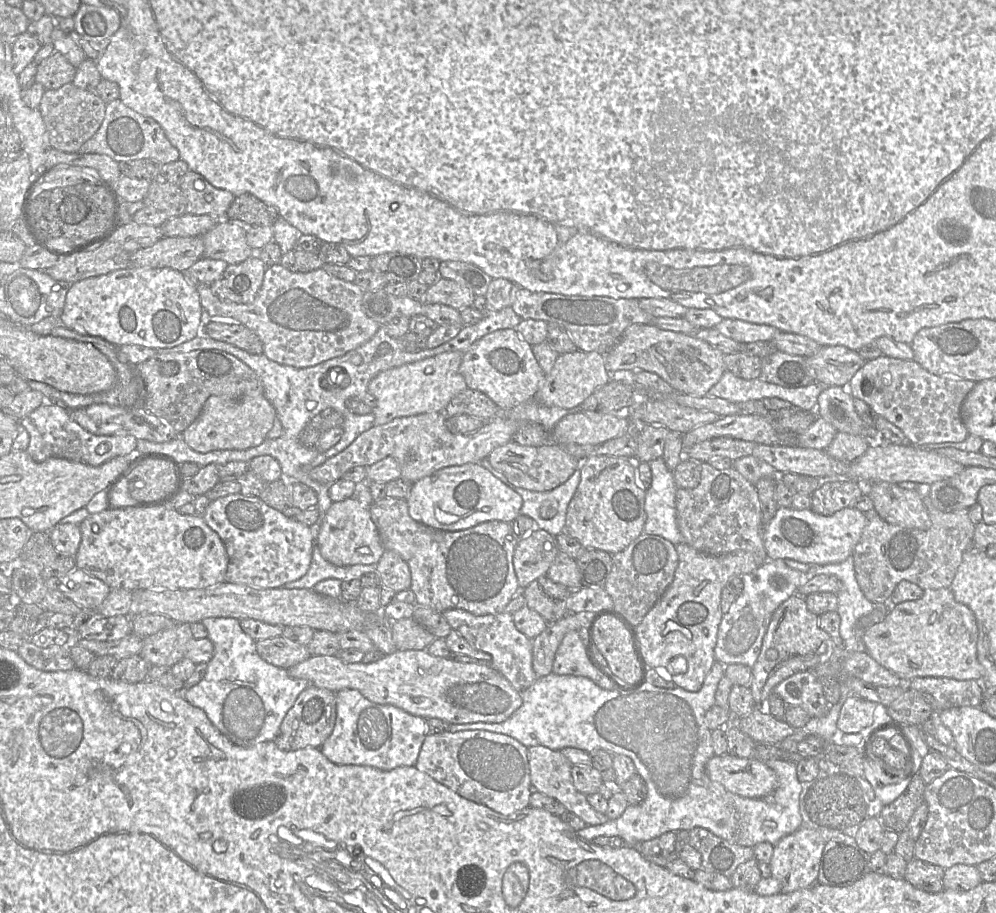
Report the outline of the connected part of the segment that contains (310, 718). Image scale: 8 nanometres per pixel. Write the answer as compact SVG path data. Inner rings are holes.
M310 685L299 694L295 703L287 712L273 742L283 751L320 748L331 735L335 726L336 707L336 695L334 692Z

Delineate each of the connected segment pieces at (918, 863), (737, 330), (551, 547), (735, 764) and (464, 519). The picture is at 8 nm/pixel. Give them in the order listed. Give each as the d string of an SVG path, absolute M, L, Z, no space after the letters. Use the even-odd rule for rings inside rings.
M913 858L907 862L904 879L917 889L938 893L944 890L944 871L941 866Z
M723 318L713 328L716 328L724 336L739 343L771 341L778 332L781 332L771 325L757 324L732 318Z
M534 529L517 542L513 566L521 591L547 575L559 552L556 536L541 529Z
M729 754L714 755L705 767L708 777L723 785L728 791L747 798L762 798L777 787L777 776L763 761L754 758L738 758Z
M480 463L442 468L411 485L406 499L411 518L445 531L460 531L489 520L510 522L519 516L523 499Z

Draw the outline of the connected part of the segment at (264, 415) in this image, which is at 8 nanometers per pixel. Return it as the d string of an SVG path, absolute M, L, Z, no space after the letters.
M264 395L237 400L210 396L198 418L181 434L181 438L192 450L200 453L246 450L259 446L267 438L276 417L275 408Z

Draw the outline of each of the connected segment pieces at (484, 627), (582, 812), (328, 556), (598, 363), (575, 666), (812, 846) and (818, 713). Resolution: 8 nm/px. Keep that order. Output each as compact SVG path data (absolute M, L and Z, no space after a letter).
M450 609L442 614L452 630L459 633L471 647L490 654L491 666L517 691L523 692L538 680L532 664L533 641L516 628L512 614L501 612L476 616L462 609Z
M536 745L528 747L528 762L530 768L530 780L532 791L541 792L550 796L575 815L580 817L587 825L600 825L608 821L605 814L597 812L586 799L586 795L580 793L574 786L571 769L573 764L560 752L546 746Z
M354 497L331 504L321 524L317 544L322 557L339 567L357 564L376 566L385 550L370 517L369 507L363 506Z
M575 350L558 356L552 370L545 375L535 398L548 407L571 409L582 404L593 392L607 384L612 375L605 366L605 355Z
M585 630L570 631L564 636L555 655L553 672L557 675L589 678L605 690L616 689L612 682L588 661L584 652L584 636Z
M860 825L845 830L833 830L825 827L801 826L795 832L786 835L774 845L773 855L770 861L771 876L781 885L781 893L791 893L808 888L817 882L820 861L825 844L839 836L841 833L854 836Z
M808 670L784 679L774 688L773 693L785 703L801 707L810 718L826 716L833 705L826 700L818 676Z

